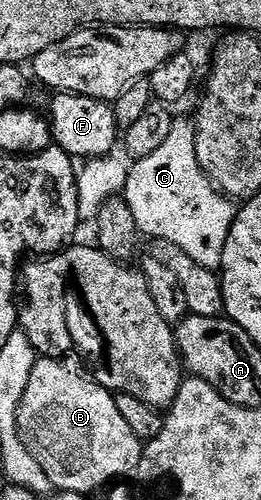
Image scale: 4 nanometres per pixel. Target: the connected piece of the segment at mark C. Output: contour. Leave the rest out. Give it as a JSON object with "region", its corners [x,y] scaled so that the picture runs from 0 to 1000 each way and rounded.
{"region":[[[667,240],[655,270],[640,270],[625,294],[609,294],[594,310],[506,324],[471,392],[552,472],[559,466],[586,482],[640,478],[640,486],[670,486],[670,494],[716,502],[762,534],[843,540],[854,494],[893,450],[900,410],[839,384],[762,334],[755,260],[736,240]]]}

